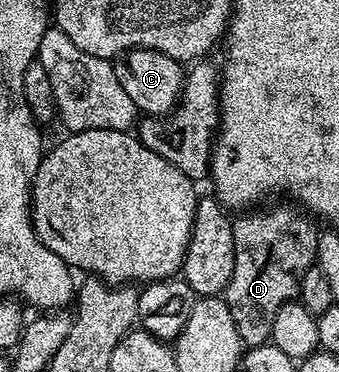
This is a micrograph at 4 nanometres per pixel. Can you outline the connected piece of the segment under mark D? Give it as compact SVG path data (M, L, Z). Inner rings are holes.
M295 206L267 207L244 211L231 221L235 261L225 299L229 314L233 314L233 323L237 325L237 334L241 334L241 342L247 348L270 341L277 310L298 297L305 270L315 264L319 241L320 229L315 228L316 221L306 211Z

